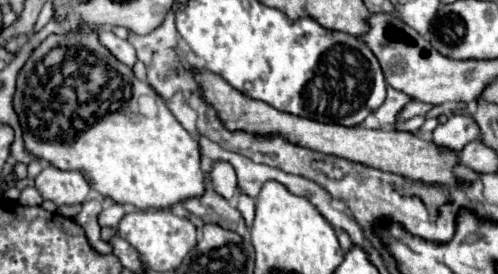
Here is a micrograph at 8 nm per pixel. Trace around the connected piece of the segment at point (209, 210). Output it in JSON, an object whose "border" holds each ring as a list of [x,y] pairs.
{"border":[[[210,188],[200,198],[188,198],[182,202],[182,206],[188,208],[194,216],[202,218],[206,224],[220,224],[222,228],[228,228],[240,236],[248,234],[248,226],[242,214]]]}

